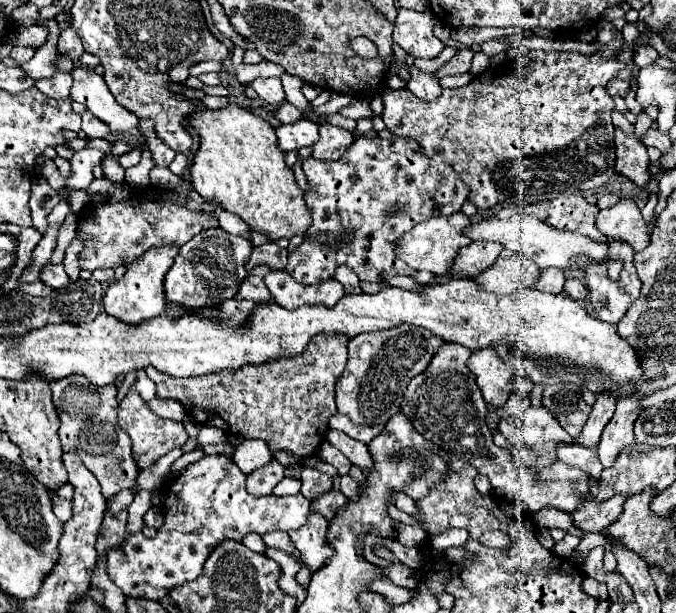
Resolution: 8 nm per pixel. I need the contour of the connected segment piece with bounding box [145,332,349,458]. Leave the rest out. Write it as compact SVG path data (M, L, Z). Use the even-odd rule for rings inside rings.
M321 332L311 338L311 344L307 344L307 350L303 350L299 356L289 356L267 364L245 364L239 370L223 370L191 378L175 378L153 366L147 366L145 372L157 384L157 396L179 400L185 406L187 414L193 416L193 420L203 422L203 426L215 426L225 430L227 434L241 434L245 438L261 438L269 442L271 452L289 450L299 458L307 458L315 454L315 448L321 442L325 442L329 432L327 420L337 412L335 382L339 374L343 374L347 362L347 344L347 336L339 336L335 332Z

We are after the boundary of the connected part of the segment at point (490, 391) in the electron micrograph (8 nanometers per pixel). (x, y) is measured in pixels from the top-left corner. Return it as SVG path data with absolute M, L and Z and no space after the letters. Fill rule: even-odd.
M491 346L471 354L467 364L477 376L477 384L483 392L485 402L503 406L513 390L513 378L517 374L517 368L505 362Z

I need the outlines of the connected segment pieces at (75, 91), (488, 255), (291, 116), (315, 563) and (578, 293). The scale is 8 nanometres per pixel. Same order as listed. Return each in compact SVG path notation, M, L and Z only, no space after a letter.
M75 68L71 74L71 98L75 102L81 102L93 116L103 120L111 128L109 140L125 140L127 144L147 148L147 138L139 130L139 118L115 102L113 94L99 74L89 68Z
M477 240L467 248L463 248L463 252L459 252L459 260L455 260L455 268L451 270L451 274L477 276L497 260L501 250L503 246L497 242Z
M283 104L281 108L277 108L273 112L273 118L279 120L279 122L295 122L295 120L301 118L301 112L295 106L291 106L291 104Z
M311 510L307 522L289 534L295 548L301 552L301 560L311 568L311 572L319 570L319 566L325 564L327 556L331 556L331 546L327 544L325 538L327 526L329 526L327 518Z
M567 280L565 282L565 292L573 300L585 300L585 296L587 296L587 290L585 290L583 282L579 282L579 280Z

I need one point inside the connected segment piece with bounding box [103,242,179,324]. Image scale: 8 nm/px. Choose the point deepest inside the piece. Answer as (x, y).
(139, 295)

